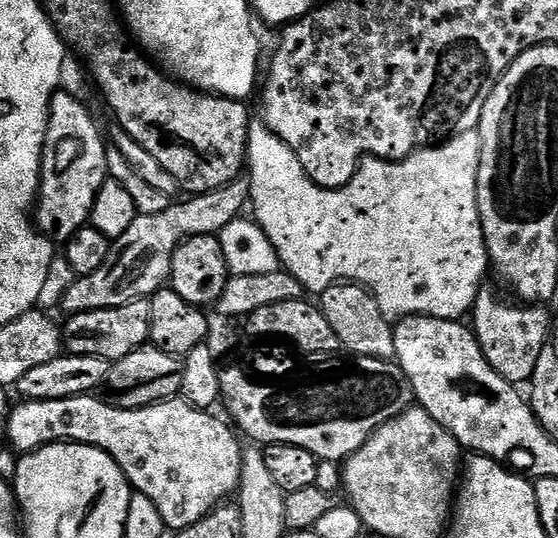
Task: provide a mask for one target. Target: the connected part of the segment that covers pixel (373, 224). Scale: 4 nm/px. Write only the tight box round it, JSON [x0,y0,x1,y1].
[246,120,488,320]

